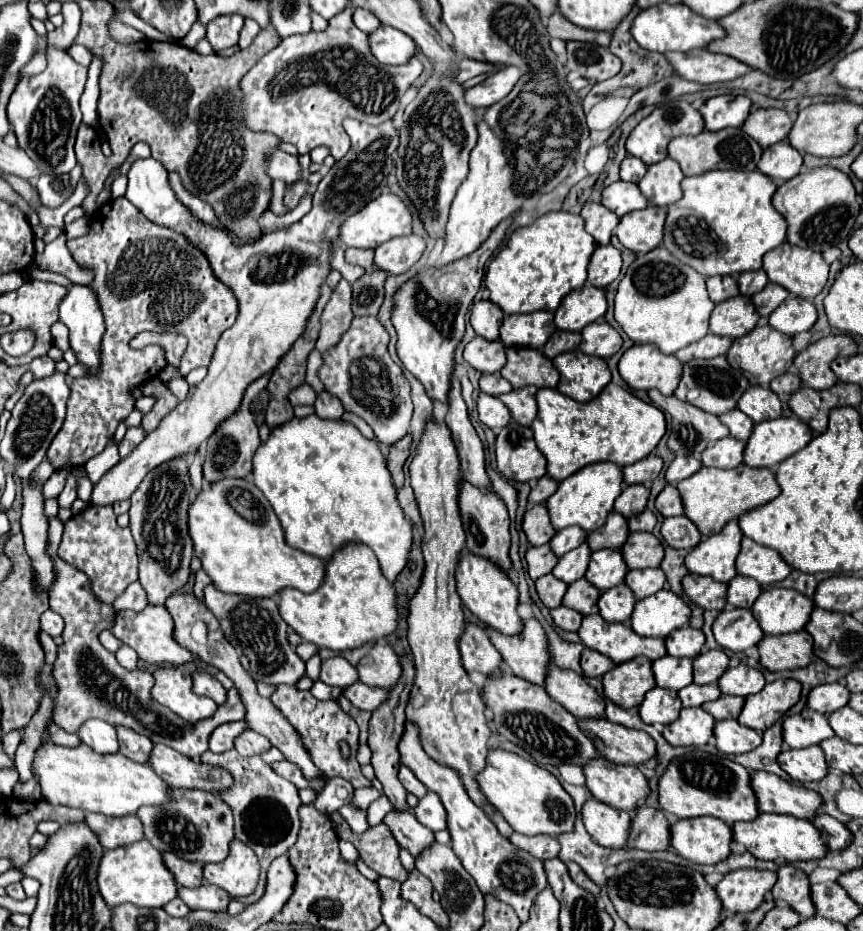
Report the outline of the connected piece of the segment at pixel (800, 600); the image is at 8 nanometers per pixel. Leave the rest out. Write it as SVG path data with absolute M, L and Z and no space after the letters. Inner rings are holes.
M767 589L753 605L753 617L765 635L801 631L811 611L813 601L795 589Z

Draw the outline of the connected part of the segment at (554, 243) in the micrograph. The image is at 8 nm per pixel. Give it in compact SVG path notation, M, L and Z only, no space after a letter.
M567 211L545 213L533 225L513 231L507 245L491 261L485 275L485 287L491 291L489 299L505 315L533 313L539 309L555 311L569 291L585 285L593 251L595 239L585 231L581 215Z

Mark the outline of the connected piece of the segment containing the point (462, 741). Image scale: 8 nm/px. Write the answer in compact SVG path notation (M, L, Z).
M433 417L427 419L415 457L409 465L409 473L425 523L425 573L417 595L409 603L409 645L415 659L415 685L407 703L407 721L417 725L425 753L439 765L455 769L471 801L489 815L503 837L509 837L513 827L499 811L495 811L477 783L477 775L483 771L485 757L489 753L491 729L487 725L481 691L475 683L471 683L459 655L459 639L463 635L465 621L455 585L455 569L459 555L465 549L465 531L457 503L463 473L451 431L445 423L439 423Z

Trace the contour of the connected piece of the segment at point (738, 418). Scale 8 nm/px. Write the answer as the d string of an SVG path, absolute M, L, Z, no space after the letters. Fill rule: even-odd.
M733 409L729 413L723 413L719 419L729 427L731 437L735 437L735 439L739 439L743 443L749 439L749 435L753 431L753 421L741 409Z

